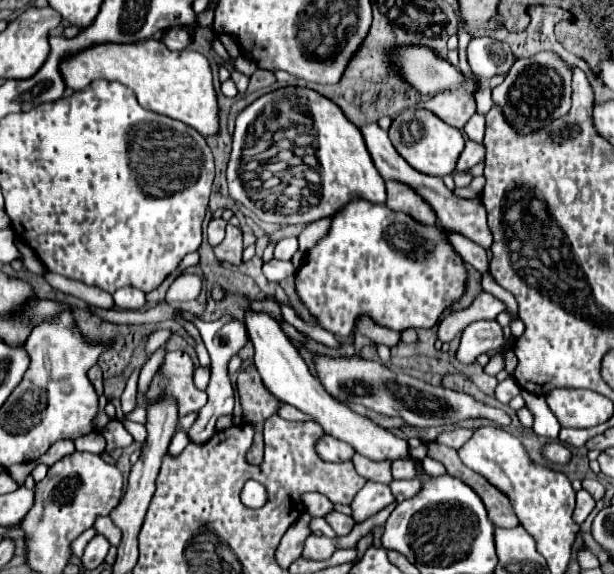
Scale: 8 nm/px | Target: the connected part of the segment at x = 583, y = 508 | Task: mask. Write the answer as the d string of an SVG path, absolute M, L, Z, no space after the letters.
M581 489L581 491L577 493L577 507L575 507L573 519L581 525L581 523L587 519L587 515L593 511L593 507L595 507L595 499L593 499L585 489Z

